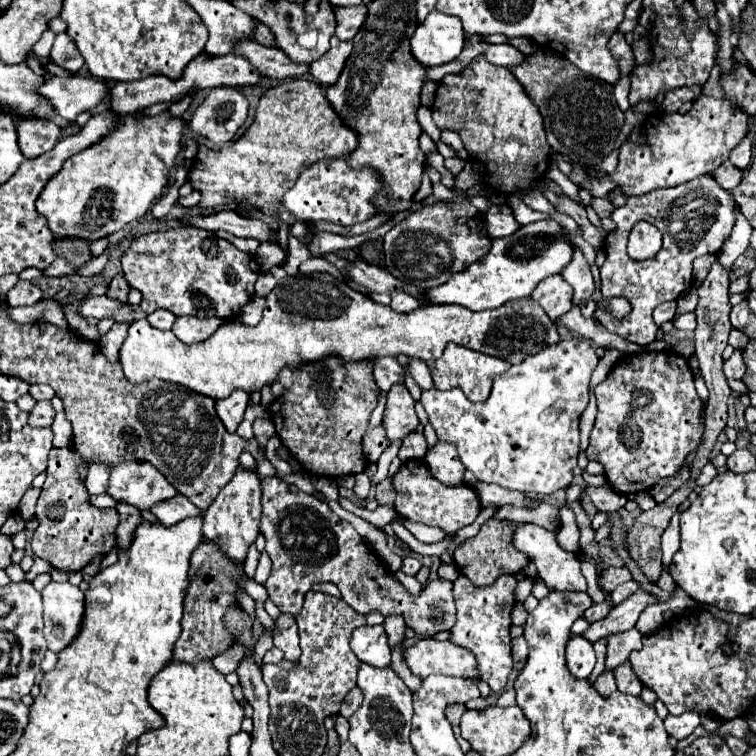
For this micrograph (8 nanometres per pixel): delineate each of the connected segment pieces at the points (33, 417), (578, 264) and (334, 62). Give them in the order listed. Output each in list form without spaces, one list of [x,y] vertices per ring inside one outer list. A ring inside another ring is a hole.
[[[43,400],[43,402],[37,402],[33,406],[33,410],[29,412],[27,422],[31,422],[31,426],[51,426],[53,416],[55,416],[55,410],[53,410],[51,402]]]
[[[565,230],[565,238],[571,242],[571,246],[575,248],[575,254],[571,258],[571,262],[563,268],[563,278],[573,286],[575,290],[575,296],[573,296],[573,302],[577,306],[581,306],[589,296],[593,296],[593,290],[595,290],[595,282],[593,282],[593,274],[589,270],[589,264],[583,256],[583,252],[579,250],[579,246],[573,242],[573,234],[569,230]]]
[[[337,36],[331,38],[331,48],[327,54],[323,54],[319,60],[311,62],[311,74],[323,84],[323,86],[329,86],[329,84],[335,84],[349,54],[353,50],[353,44],[351,42],[343,42],[339,40]]]

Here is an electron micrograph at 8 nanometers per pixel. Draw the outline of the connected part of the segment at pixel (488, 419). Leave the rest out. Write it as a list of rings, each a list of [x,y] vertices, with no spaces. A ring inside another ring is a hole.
[[[561,340],[499,374],[493,382],[491,396],[485,402],[473,404],[461,390],[439,392],[433,388],[421,394],[421,404],[439,440],[455,444],[463,466],[471,470],[479,482],[519,490],[529,498],[547,496],[571,484],[571,470],[577,466],[579,454],[579,418],[589,402],[589,380],[597,362],[599,358],[587,340]]]

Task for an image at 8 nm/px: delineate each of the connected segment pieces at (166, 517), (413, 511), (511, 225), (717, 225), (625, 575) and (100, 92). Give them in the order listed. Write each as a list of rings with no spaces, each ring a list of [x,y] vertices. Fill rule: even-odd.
[[[177,494],[175,498],[153,506],[151,512],[157,516],[157,520],[163,526],[173,526],[191,516],[203,516],[203,512],[199,508],[195,508],[187,498],[183,498],[183,494]]]
[[[407,460],[403,462],[403,466],[399,468],[399,472],[391,478],[393,486],[395,486],[395,510],[397,514],[401,514],[407,520],[413,522],[421,522],[427,526],[435,526],[441,528],[445,534],[453,534],[459,528],[473,524],[479,510],[481,510],[481,502],[479,496],[475,494],[475,490],[467,484],[459,484],[459,486],[443,486],[437,478],[431,476],[431,472],[427,470],[427,464],[423,460]]]
[[[493,204],[485,212],[485,222],[487,222],[487,232],[491,238],[503,238],[519,230],[519,222],[513,218],[513,212],[507,204]]]
[[[703,174],[703,178],[693,178],[691,182],[683,182],[683,186],[673,186],[671,190],[653,190],[651,194],[643,194],[643,196],[631,196],[627,200],[625,206],[615,208],[615,212],[611,214],[611,218],[617,222],[617,230],[609,232],[605,238],[605,254],[607,260],[601,266],[601,298],[597,300],[597,310],[594,312],[594,319],[603,324],[609,332],[635,342],[639,346],[647,346],[657,338],[657,326],[651,318],[653,310],[667,300],[675,300],[681,294],[685,294],[691,286],[693,286],[693,278],[691,278],[691,262],[699,256],[699,254],[717,254],[723,246],[723,242],[729,238],[733,226],[735,226],[735,200],[731,198],[731,194],[727,190],[723,190],[717,180],[711,174]],[[645,220],[651,222],[657,228],[663,228],[663,246],[661,250],[651,258],[651,260],[631,260],[627,256],[627,238],[631,228],[635,226],[635,222]],[[615,296],[623,296],[629,300],[631,304],[631,312],[621,318],[614,319],[605,312],[605,306],[609,302],[609,298]]]
[[[609,566],[609,568],[605,568],[605,570],[601,572],[599,586],[601,586],[603,590],[611,592],[613,588],[617,588],[619,584],[629,582],[629,580],[631,580],[631,574],[629,574],[627,568],[613,568],[613,566]]]
[[[53,76],[43,82],[39,94],[51,102],[55,114],[75,122],[77,114],[91,110],[103,102],[107,88],[95,78],[83,76]]]

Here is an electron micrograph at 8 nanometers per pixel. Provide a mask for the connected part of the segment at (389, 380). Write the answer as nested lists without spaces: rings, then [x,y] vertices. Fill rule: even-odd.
[[[375,358],[373,360],[373,378],[381,392],[389,392],[393,384],[403,382],[403,368],[395,358]]]

